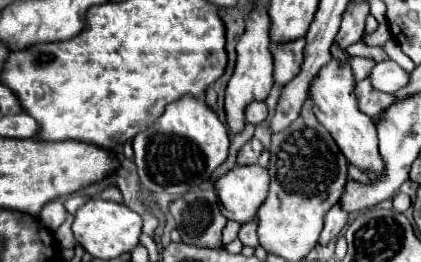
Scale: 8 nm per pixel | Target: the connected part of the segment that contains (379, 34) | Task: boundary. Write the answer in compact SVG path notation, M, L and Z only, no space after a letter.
M387 22L379 24L373 33L363 35L363 43L369 45L369 47L373 47L373 45L385 45L385 41L389 41L389 39L391 39L391 33L389 33Z

